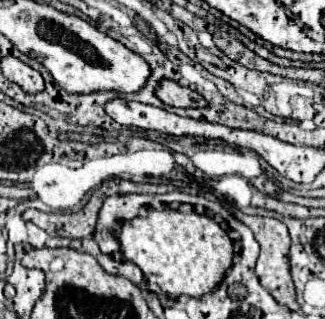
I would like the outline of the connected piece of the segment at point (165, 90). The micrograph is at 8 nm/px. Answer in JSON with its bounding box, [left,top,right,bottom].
[156,80,206,108]

